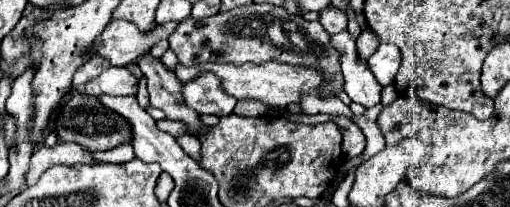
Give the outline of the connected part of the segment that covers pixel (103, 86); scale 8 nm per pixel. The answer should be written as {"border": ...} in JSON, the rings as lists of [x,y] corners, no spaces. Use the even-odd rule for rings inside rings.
{"border":[[[110,67],[90,83],[86,83],[86,93],[90,95],[136,95],[138,79],[124,67]]]}

